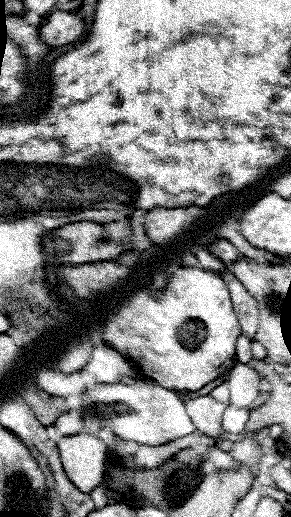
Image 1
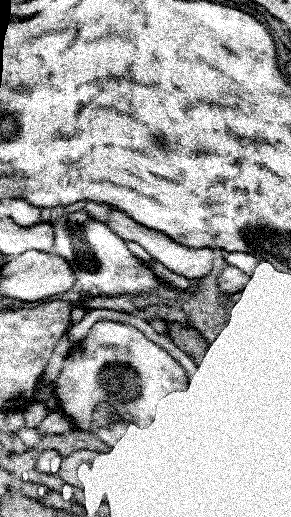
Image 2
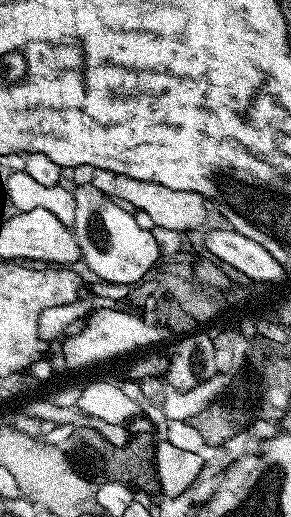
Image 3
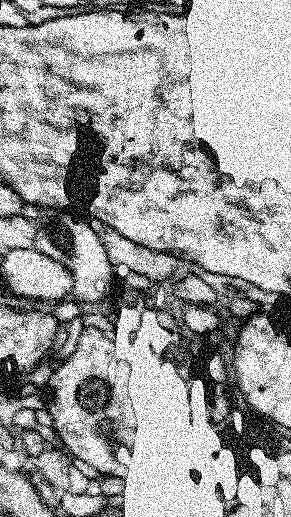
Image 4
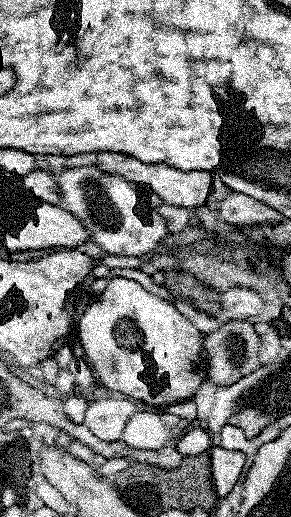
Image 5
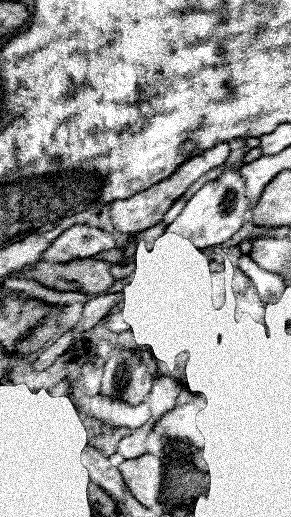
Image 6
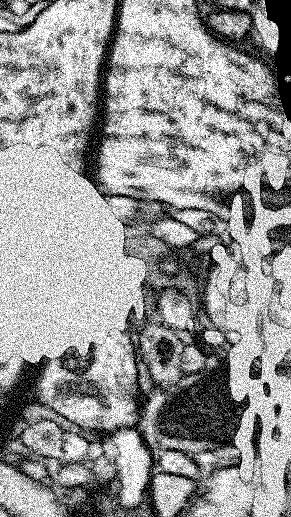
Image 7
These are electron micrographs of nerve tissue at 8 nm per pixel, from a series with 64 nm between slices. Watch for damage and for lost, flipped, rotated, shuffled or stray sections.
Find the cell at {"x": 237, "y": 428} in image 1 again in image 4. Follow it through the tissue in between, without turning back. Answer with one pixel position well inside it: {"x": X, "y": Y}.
{"x": 33, "y": 444}

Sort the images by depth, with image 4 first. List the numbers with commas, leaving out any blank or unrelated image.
4, 7, 2, 5, 3, 6, 1

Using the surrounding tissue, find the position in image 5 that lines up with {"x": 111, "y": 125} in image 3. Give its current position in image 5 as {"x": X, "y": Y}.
{"x": 110, "y": 108}

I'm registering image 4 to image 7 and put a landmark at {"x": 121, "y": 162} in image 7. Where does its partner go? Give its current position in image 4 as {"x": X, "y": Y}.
{"x": 176, "y": 222}

